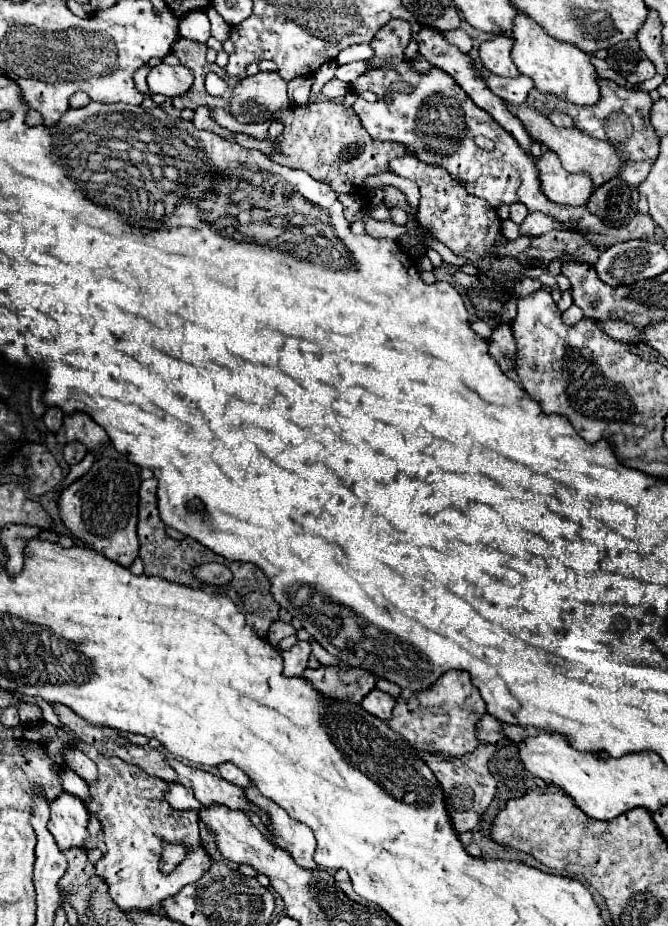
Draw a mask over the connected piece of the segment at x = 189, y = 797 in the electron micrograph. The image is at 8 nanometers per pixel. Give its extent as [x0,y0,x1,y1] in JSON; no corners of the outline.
[166,783,200,809]

